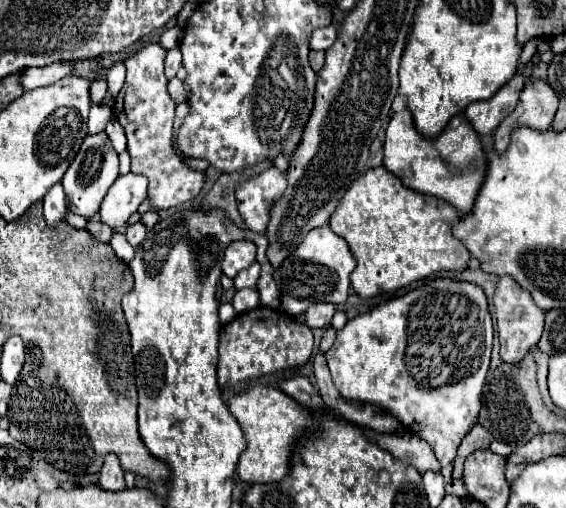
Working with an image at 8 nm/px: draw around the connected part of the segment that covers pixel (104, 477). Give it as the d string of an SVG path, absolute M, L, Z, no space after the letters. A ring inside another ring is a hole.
M111 453L105 457L105 463L99 473L99 487L107 491L121 491L125 489L125 479L123 479L123 469L119 467L119 459Z

